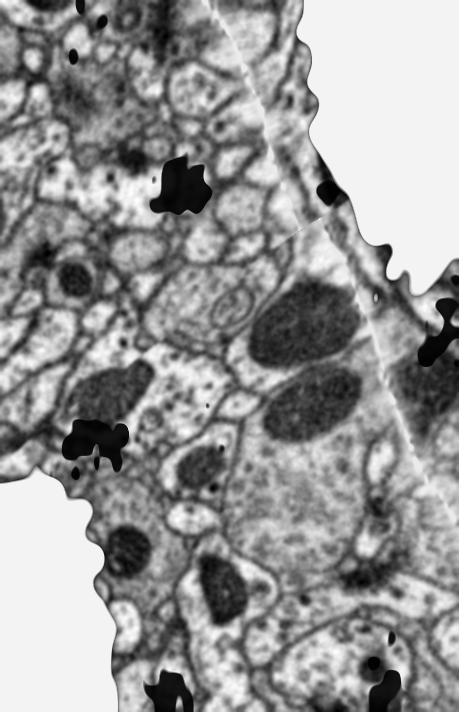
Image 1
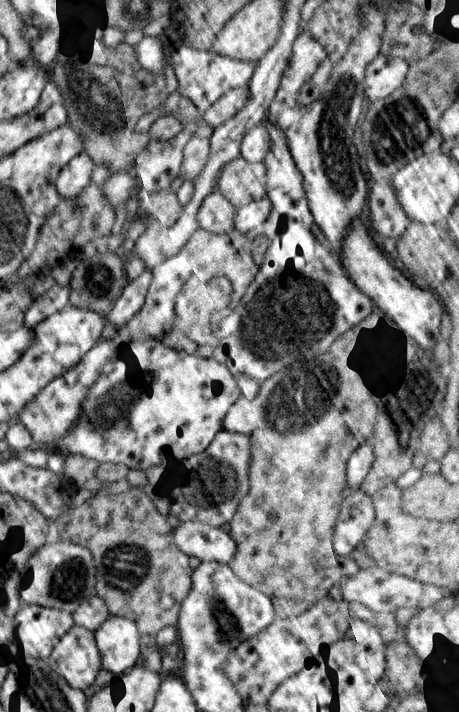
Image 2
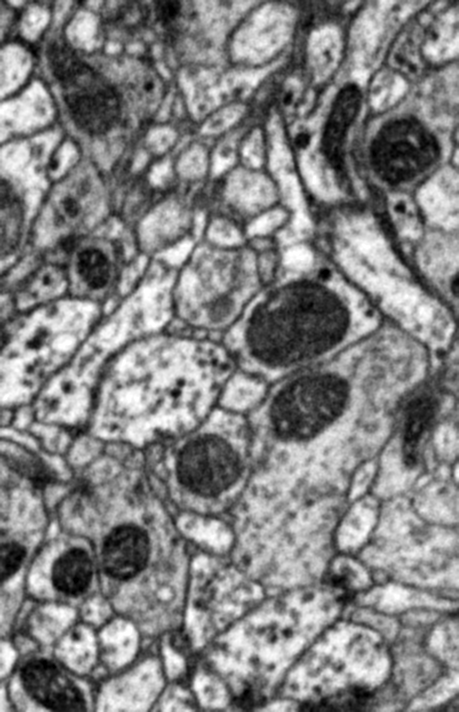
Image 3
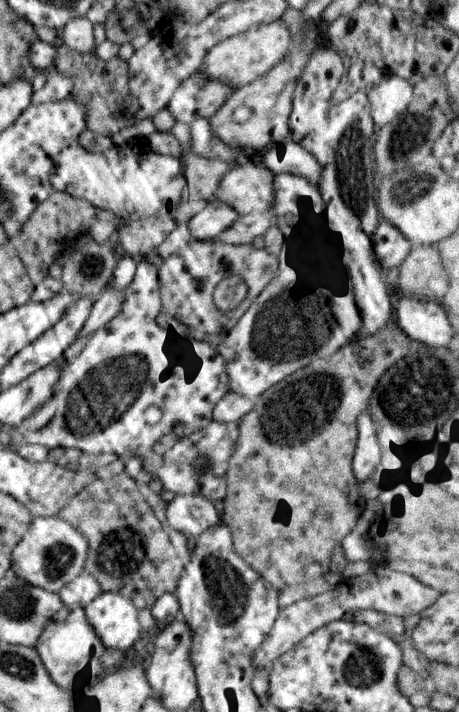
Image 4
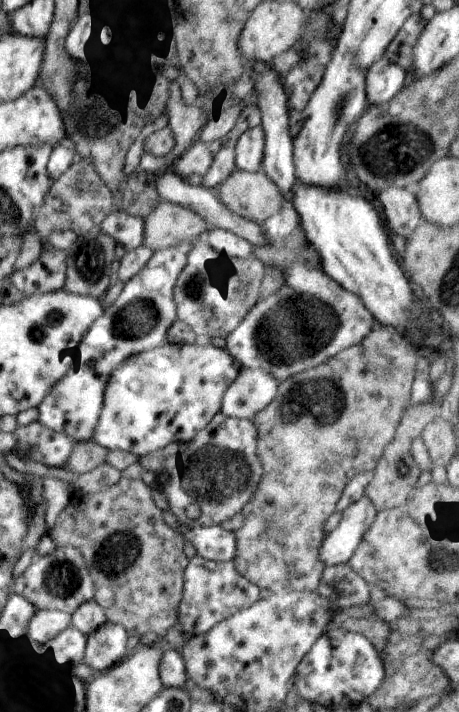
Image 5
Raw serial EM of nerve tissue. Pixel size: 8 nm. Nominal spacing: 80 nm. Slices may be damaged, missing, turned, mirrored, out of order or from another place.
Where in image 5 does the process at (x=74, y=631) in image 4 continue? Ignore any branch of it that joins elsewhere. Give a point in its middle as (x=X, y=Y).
(x=63, y=652)

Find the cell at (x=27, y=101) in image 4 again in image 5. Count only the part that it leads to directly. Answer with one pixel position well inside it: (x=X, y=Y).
(x=13, y=64)

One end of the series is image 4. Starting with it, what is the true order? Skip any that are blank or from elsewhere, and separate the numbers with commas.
4, 1, 2, 3, 5

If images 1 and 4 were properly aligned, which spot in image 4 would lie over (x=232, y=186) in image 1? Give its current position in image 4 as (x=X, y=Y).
(x=241, y=171)

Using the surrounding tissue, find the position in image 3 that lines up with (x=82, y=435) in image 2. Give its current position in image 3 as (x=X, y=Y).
(x=81, y=417)

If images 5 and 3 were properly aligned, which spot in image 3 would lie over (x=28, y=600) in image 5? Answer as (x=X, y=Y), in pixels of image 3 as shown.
(x=40, y=600)

